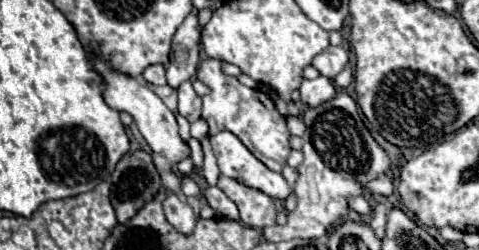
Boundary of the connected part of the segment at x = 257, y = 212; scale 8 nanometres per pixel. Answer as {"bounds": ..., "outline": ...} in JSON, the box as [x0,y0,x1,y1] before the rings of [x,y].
{"bounds":[217,177,275,227],"outline":[[[219,177],[217,187],[221,187],[221,191],[225,191],[225,195],[237,205],[241,223],[247,223],[249,227],[263,227],[275,223],[275,201],[263,191],[251,189],[229,177]]]}

